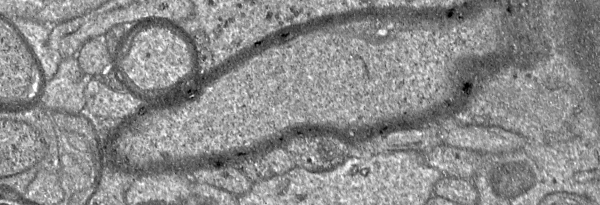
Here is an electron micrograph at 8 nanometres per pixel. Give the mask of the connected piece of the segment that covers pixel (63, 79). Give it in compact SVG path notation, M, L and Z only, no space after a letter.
M77 56L62 59L55 76L47 80L46 76L42 84L38 107L45 107L70 114L79 114L86 106L84 90L87 76L81 70Z

